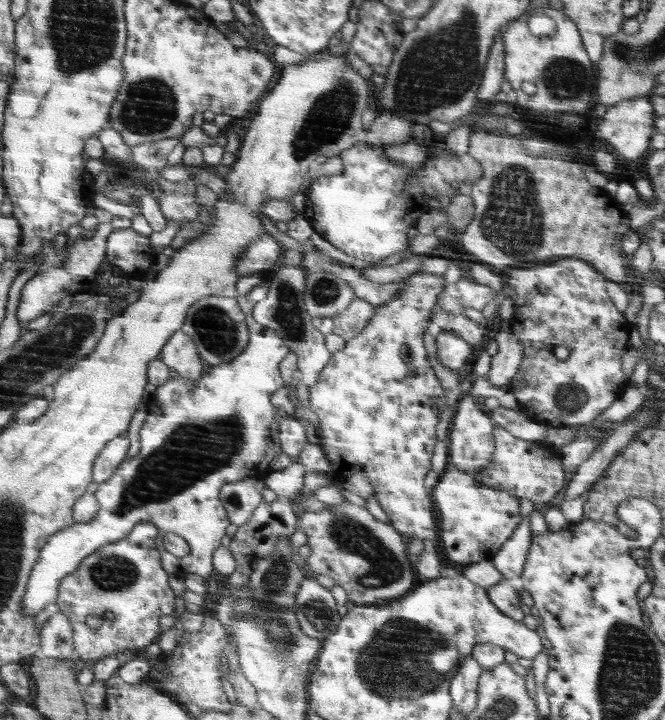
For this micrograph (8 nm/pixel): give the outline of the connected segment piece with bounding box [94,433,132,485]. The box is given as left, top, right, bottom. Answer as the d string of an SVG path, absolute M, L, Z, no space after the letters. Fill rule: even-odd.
M128 434L114 439L112 443L102 451L96 462L94 469L94 480L100 485L110 480L115 472L126 462L128 450L132 446L132 440L128 438Z

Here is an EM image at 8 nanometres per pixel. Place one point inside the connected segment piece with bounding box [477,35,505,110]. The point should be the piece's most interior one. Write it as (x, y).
(494, 74)

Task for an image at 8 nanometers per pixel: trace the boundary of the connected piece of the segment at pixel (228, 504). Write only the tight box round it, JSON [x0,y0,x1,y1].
[221,478,265,527]

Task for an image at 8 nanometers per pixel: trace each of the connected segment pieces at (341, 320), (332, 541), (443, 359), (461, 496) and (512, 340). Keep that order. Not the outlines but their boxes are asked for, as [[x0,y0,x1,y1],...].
[[331,298,375,340],[298,501,416,605],[436,331,472,370],[433,468,520,566],[487,322,524,388]]

